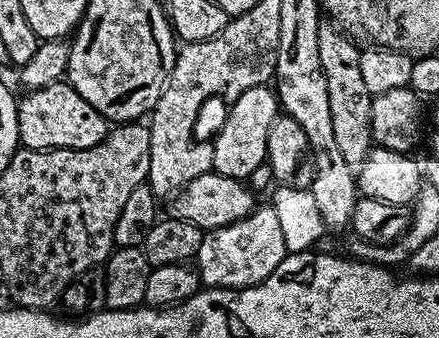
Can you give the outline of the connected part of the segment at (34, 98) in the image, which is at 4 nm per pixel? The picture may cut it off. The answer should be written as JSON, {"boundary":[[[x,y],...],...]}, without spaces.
{"boundary":[[[61,80],[50,84],[46,88],[27,91],[19,99],[16,115],[18,116],[18,132],[20,133],[20,146],[29,150],[85,150],[94,148],[108,134],[110,123],[101,116],[98,108],[90,108],[82,96],[67,81]]]}

